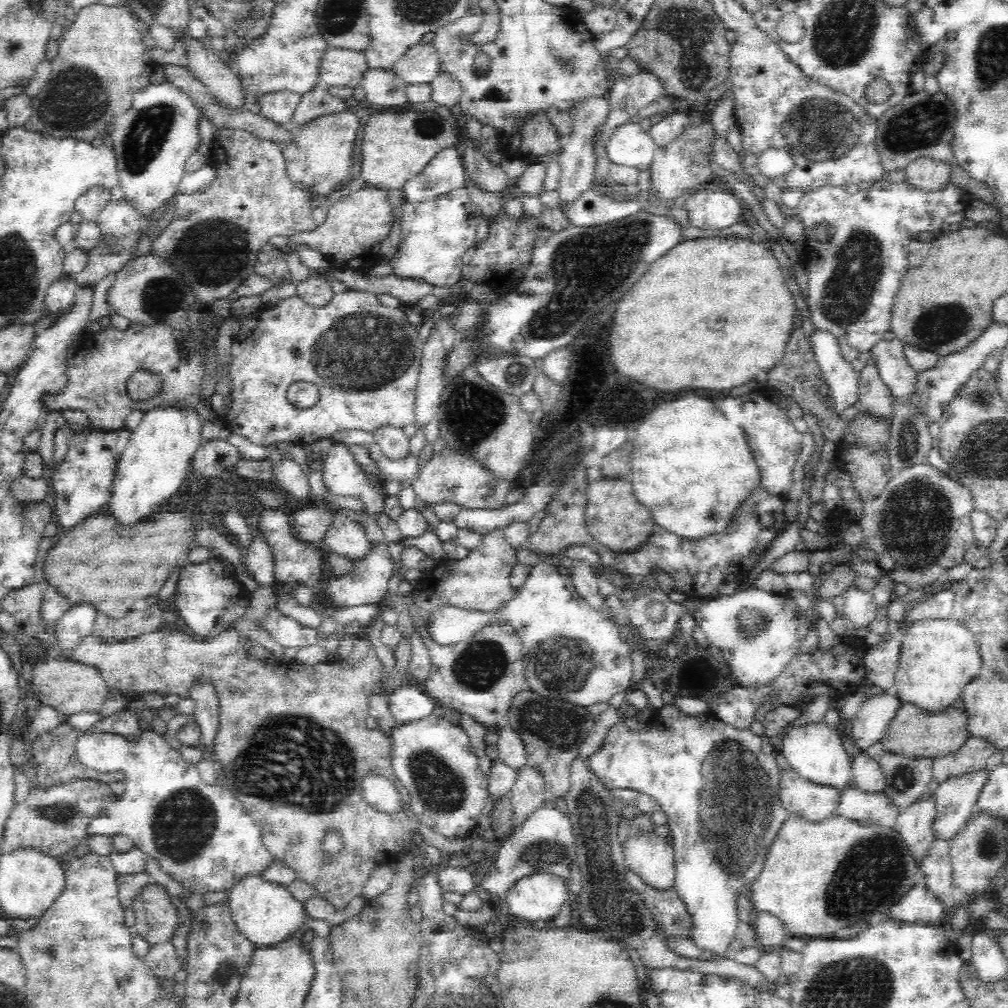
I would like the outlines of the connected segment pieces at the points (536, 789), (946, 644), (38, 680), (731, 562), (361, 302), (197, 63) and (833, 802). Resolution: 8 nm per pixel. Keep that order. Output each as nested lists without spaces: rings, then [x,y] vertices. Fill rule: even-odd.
[[[532,765],[517,771],[517,779],[510,790],[514,811],[512,824],[516,828],[536,812],[546,801],[545,773]]]
[[[952,618],[920,620],[901,636],[899,664],[890,692],[902,704],[912,704],[919,711],[942,713],[958,706],[966,684],[981,674],[978,643],[963,624]]]
[[[48,656],[34,664],[34,690],[43,706],[50,706],[65,716],[74,716],[82,712],[99,714],[108,698],[108,685],[100,676],[98,669],[74,662],[70,659],[60,659]]]
[[[758,484],[734,511],[734,516],[722,532],[701,539],[686,540],[655,525],[649,540],[640,550],[616,553],[615,568],[628,573],[636,584],[644,582],[646,578],[654,582],[654,572],[661,572],[672,579],[673,592],[684,594],[692,602],[716,599],[724,584],[734,582],[739,586],[752,577],[761,559],[768,554],[770,544],[785,528],[785,497],[773,496]],[[766,513],[771,513],[776,520],[769,529],[762,528],[758,521]]]
[[[343,290],[322,308],[292,296],[253,312],[238,312],[234,320],[238,320],[240,330],[232,338],[230,360],[222,364],[218,362],[214,370],[216,384],[220,384],[222,376],[230,378],[227,423],[257,448],[280,442],[310,444],[319,438],[331,438],[339,430],[372,433],[382,425],[403,429],[415,422],[415,398],[424,341],[420,339],[417,327],[406,318],[404,307],[392,309],[382,305],[376,295]],[[298,381],[316,385],[320,397],[312,408],[298,408],[289,401],[289,386]]]
[[[189,39],[189,68],[192,74],[202,81],[218,101],[228,107],[244,109],[244,91],[239,76],[200,40]]]
[[[788,767],[781,771],[778,794],[789,816],[809,821],[826,820],[835,814],[840,791],[803,780]]]

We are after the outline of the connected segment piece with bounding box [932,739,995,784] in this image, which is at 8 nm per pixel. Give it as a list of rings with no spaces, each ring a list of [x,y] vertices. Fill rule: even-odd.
[[[969,739],[958,750],[932,759],[932,779],[942,784],[987,769],[987,759],[995,749],[979,739]]]

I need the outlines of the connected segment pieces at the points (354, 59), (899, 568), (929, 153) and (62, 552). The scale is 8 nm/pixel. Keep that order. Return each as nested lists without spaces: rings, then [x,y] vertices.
[[[328,45],[319,60],[318,78],[326,86],[338,88],[360,86],[367,71],[363,51],[334,48]]]
[[[928,462],[903,468],[893,475],[892,480],[880,493],[878,499],[863,504],[862,517],[854,523],[860,526],[864,534],[862,546],[874,550],[875,562],[883,571],[885,584],[906,584],[909,590],[931,585],[953,566],[964,563],[966,550],[977,545],[970,522],[970,514],[975,509],[970,487],[951,479],[948,474]]]
[[[912,90],[877,119],[877,147],[886,172],[905,169],[918,158],[933,158],[952,164],[952,142],[957,112],[954,102],[942,92],[928,94]]]
[[[175,506],[174,511],[156,512],[133,527],[120,527],[106,515],[90,517],[65,531],[46,553],[44,580],[72,606],[89,604],[110,620],[126,616],[136,600],[151,600],[176,565],[185,565],[194,546],[192,510]]]

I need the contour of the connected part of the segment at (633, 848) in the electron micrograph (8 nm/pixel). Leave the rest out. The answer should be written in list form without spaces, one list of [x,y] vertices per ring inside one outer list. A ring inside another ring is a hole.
[[[655,832],[634,833],[624,842],[627,870],[635,872],[644,883],[667,889],[675,881],[673,848]]]

